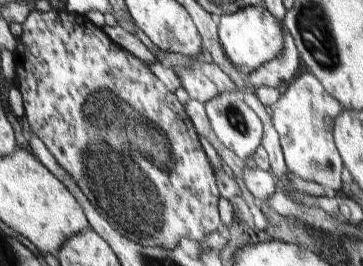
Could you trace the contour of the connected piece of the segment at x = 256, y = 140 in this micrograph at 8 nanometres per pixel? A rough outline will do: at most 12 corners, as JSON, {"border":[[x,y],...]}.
{"border":[[240,91],[204,105],[212,133],[246,161],[262,145],[262,121]]}

